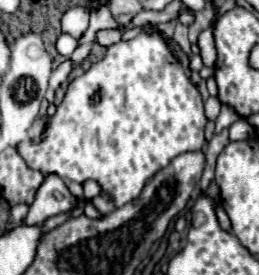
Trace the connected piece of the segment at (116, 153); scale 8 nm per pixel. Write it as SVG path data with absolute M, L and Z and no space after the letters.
M140 33L140 35L136 35L136 37L130 39L130 41L120 41L120 43L112 45L112 47L108 47L106 57L104 57L102 61L94 63L84 75L72 79L70 85L68 85L68 89L66 89L64 101L58 105L56 115L50 119L50 129L44 131L40 143L34 145L34 143L30 143L30 141L24 141L24 143L20 143L18 151L20 151L22 159L26 161L26 165L28 165L30 169L38 169L38 171L44 173L44 175L46 175L46 173L56 173L56 175L60 175L64 181L78 181L78 183L84 183L86 179L98 181L98 183L102 185L102 191L108 193L108 195L114 199L114 205L116 205L116 207L122 207L124 203L134 201L134 199L142 193L144 183L146 183L160 167L168 165L174 157L178 157L178 155L182 155L182 153L198 151L198 149L204 147L204 125L206 125L206 121L208 121L208 119L204 117L204 103L202 103L202 97L200 97L198 89L196 89L196 87L190 83L190 79L186 77L186 73L184 73L180 61L168 51L164 39L162 39L158 33Z

